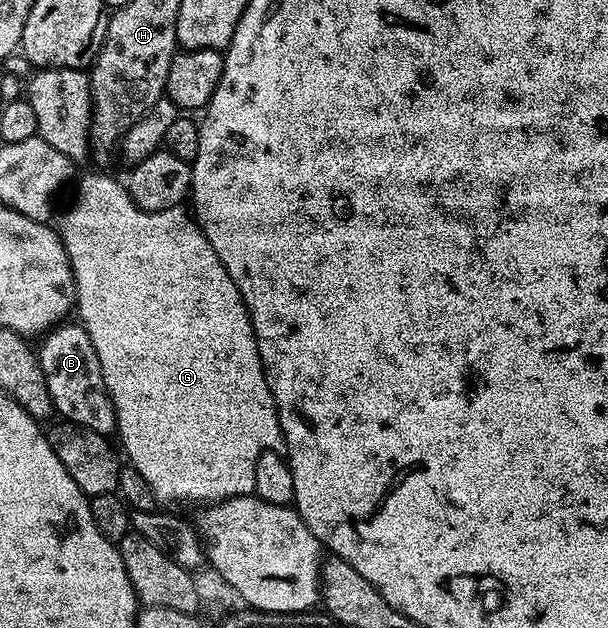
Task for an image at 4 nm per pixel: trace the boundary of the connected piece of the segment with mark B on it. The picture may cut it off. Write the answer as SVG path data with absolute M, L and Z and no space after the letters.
M61 323L43 334L41 345L38 345L38 356L42 375L46 375L46 391L50 391L53 410L66 421L86 427L90 431L98 431L103 437L111 438L116 431L116 412L112 406L112 396L108 393L106 383L102 379L102 363L98 363L98 351L94 351L94 343L90 343L90 335L86 335L83 325L79 323Z

